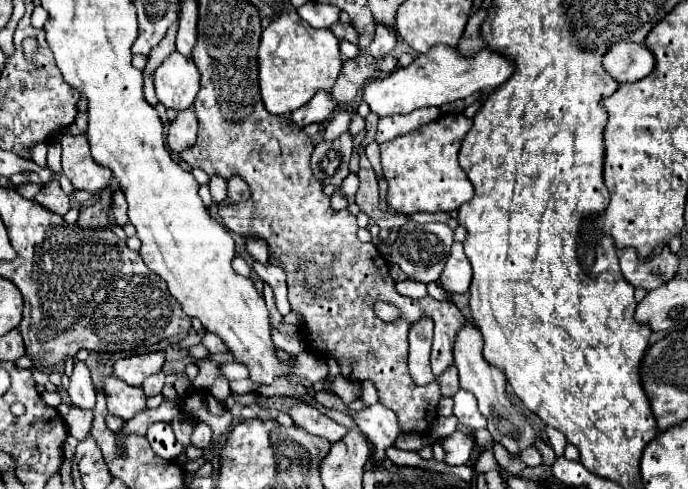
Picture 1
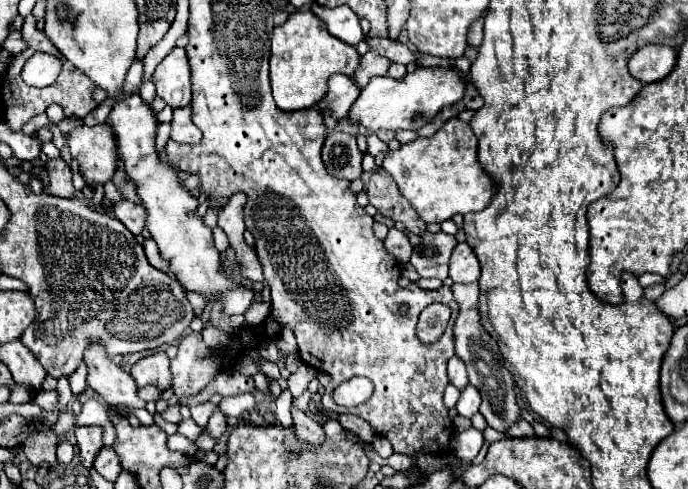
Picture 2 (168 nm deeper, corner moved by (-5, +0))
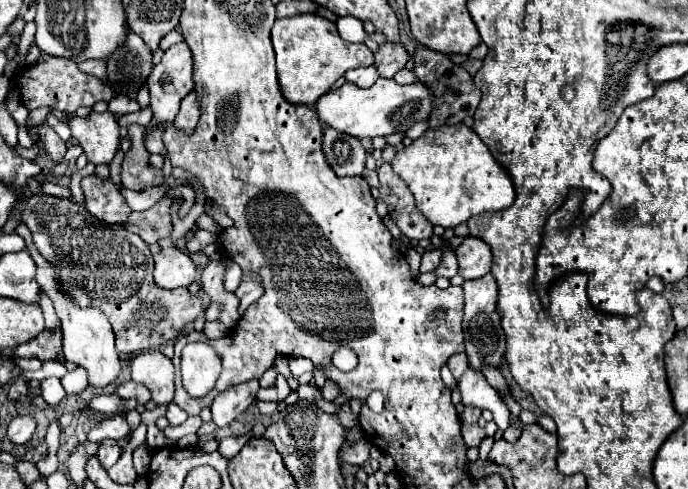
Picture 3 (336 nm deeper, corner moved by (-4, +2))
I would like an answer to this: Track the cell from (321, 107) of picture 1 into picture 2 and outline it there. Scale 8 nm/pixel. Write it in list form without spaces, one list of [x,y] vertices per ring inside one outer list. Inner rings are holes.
[[[332,75],[328,79],[328,93],[318,103],[320,113],[330,113],[336,121],[348,115],[350,105],[358,99],[358,87],[348,75]]]

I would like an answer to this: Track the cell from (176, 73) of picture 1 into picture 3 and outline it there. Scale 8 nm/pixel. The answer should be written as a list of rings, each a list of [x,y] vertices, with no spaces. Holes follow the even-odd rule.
[[[185,41],[173,45],[171,49],[165,51],[165,55],[161,57],[161,61],[153,67],[149,79],[147,79],[147,87],[151,93],[151,109],[153,109],[153,119],[151,123],[145,127],[145,131],[149,133],[159,121],[169,121],[175,119],[177,111],[179,111],[179,103],[181,99],[193,91],[193,59],[191,59],[191,49],[187,47]]]

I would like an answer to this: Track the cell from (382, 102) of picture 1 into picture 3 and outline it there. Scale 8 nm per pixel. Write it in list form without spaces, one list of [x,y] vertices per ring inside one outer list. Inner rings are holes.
[[[379,79],[373,87],[357,87],[355,83],[343,83],[339,89],[327,91],[317,103],[315,113],[321,123],[347,133],[357,139],[373,139],[379,135],[391,135],[405,131],[413,123],[427,119],[431,113],[431,93],[423,83],[399,85],[393,79]]]

